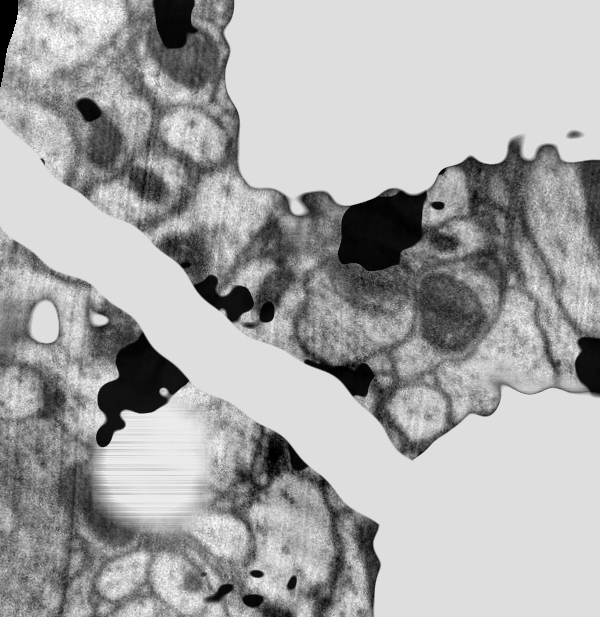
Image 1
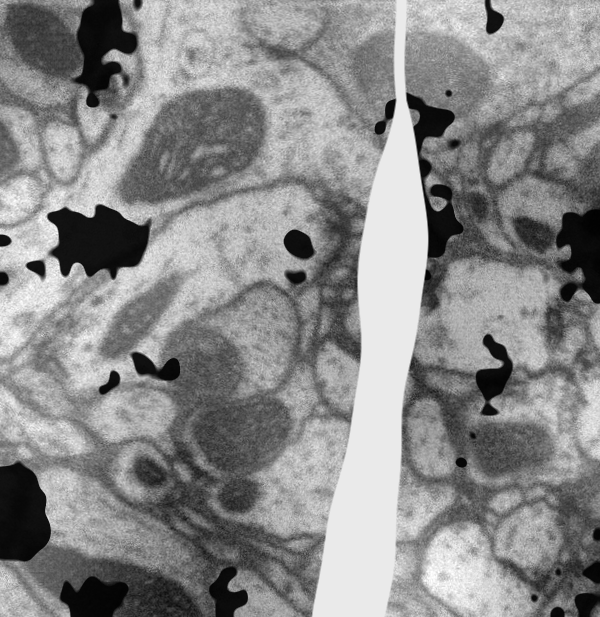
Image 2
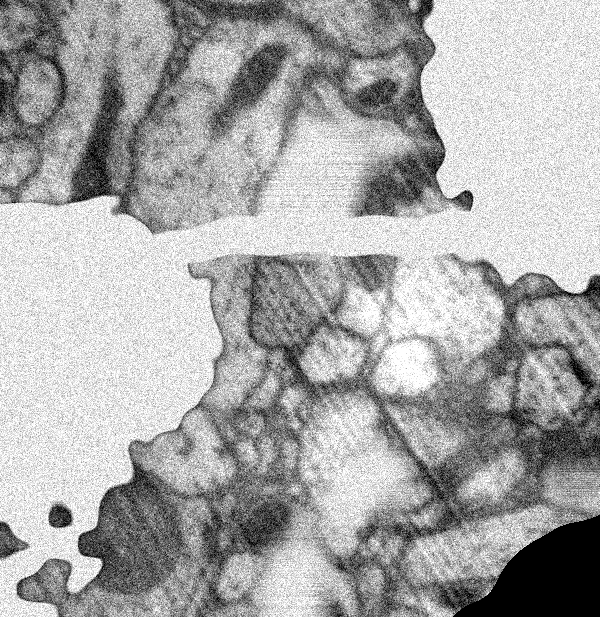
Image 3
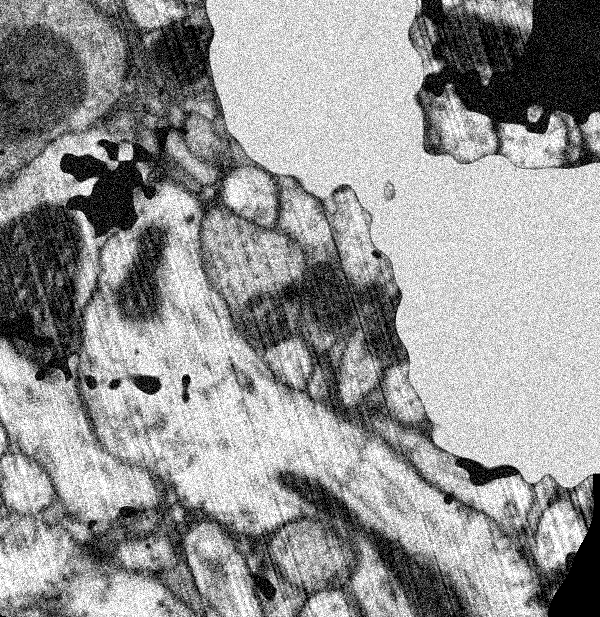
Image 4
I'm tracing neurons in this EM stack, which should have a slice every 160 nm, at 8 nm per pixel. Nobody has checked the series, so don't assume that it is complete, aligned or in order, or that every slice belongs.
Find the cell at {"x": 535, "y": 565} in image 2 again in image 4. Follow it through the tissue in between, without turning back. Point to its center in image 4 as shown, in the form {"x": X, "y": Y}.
{"x": 466, "y": 123}

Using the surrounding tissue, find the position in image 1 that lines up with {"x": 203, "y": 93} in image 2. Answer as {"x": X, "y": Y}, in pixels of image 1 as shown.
{"x": 72, "y": 331}

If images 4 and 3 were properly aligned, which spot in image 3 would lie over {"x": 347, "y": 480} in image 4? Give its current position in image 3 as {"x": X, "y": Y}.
{"x": 344, "y": 43}

